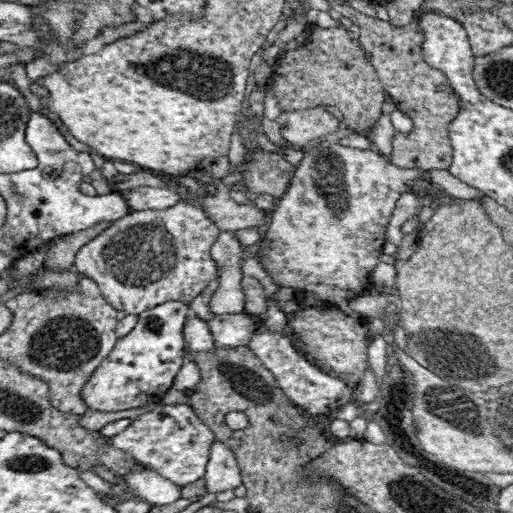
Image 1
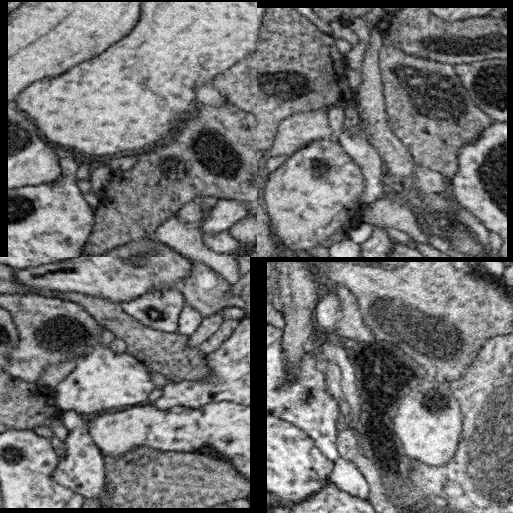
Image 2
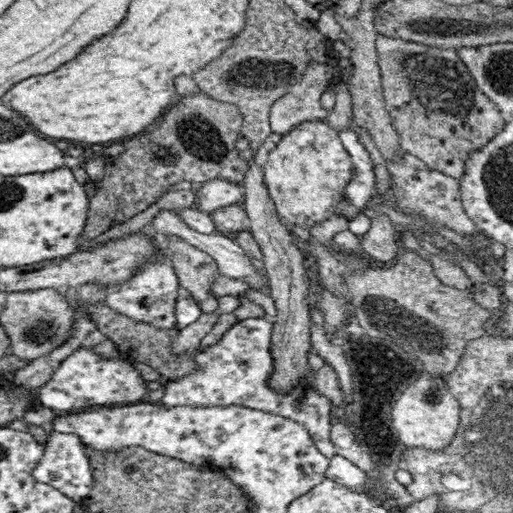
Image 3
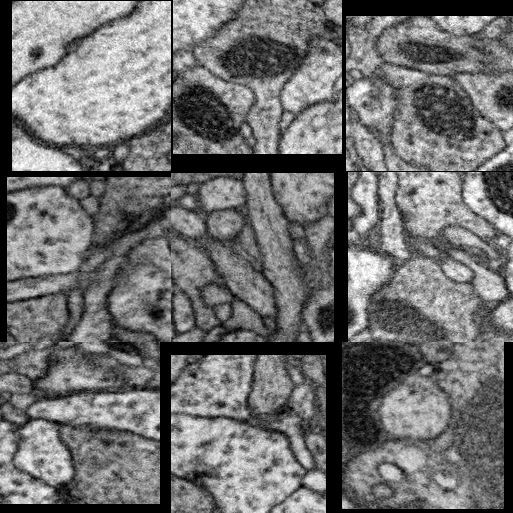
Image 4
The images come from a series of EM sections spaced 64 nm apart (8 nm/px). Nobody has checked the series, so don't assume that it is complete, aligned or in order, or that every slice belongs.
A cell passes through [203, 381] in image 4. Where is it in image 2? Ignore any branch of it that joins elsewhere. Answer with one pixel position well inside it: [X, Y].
[241, 371]

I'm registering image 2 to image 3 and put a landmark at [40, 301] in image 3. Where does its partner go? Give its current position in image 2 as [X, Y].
[53, 302]

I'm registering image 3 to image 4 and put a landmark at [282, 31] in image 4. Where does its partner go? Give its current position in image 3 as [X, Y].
[271, 49]

